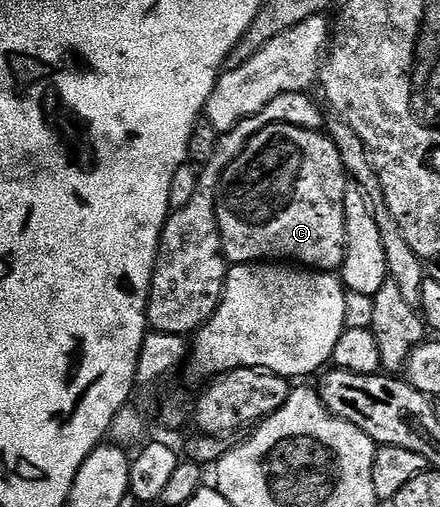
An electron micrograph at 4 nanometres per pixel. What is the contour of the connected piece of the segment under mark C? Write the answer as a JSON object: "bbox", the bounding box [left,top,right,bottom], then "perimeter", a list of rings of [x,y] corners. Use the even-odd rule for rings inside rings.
{"bbox":[215,124,349,273],"perimeter":[[[288,124],[265,126],[229,162],[215,195],[217,226],[228,265],[294,262],[317,272],[338,273],[345,258],[345,190],[349,177],[330,136]]]}

